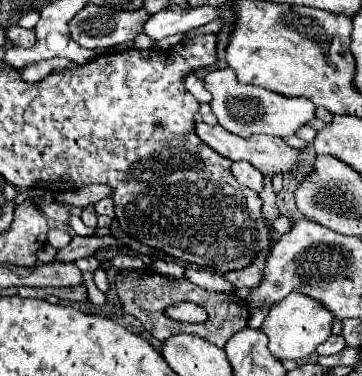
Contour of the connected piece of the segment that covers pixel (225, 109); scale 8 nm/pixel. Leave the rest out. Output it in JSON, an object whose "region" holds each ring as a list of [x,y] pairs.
{"region":[[[229,68],[213,70],[205,78],[205,88],[213,94],[211,110],[217,116],[219,124],[237,134],[237,136],[251,136],[251,134],[269,134],[269,136],[291,136],[297,128],[307,124],[315,118],[315,104],[305,98],[287,98],[267,88],[239,84],[235,74]]]}

